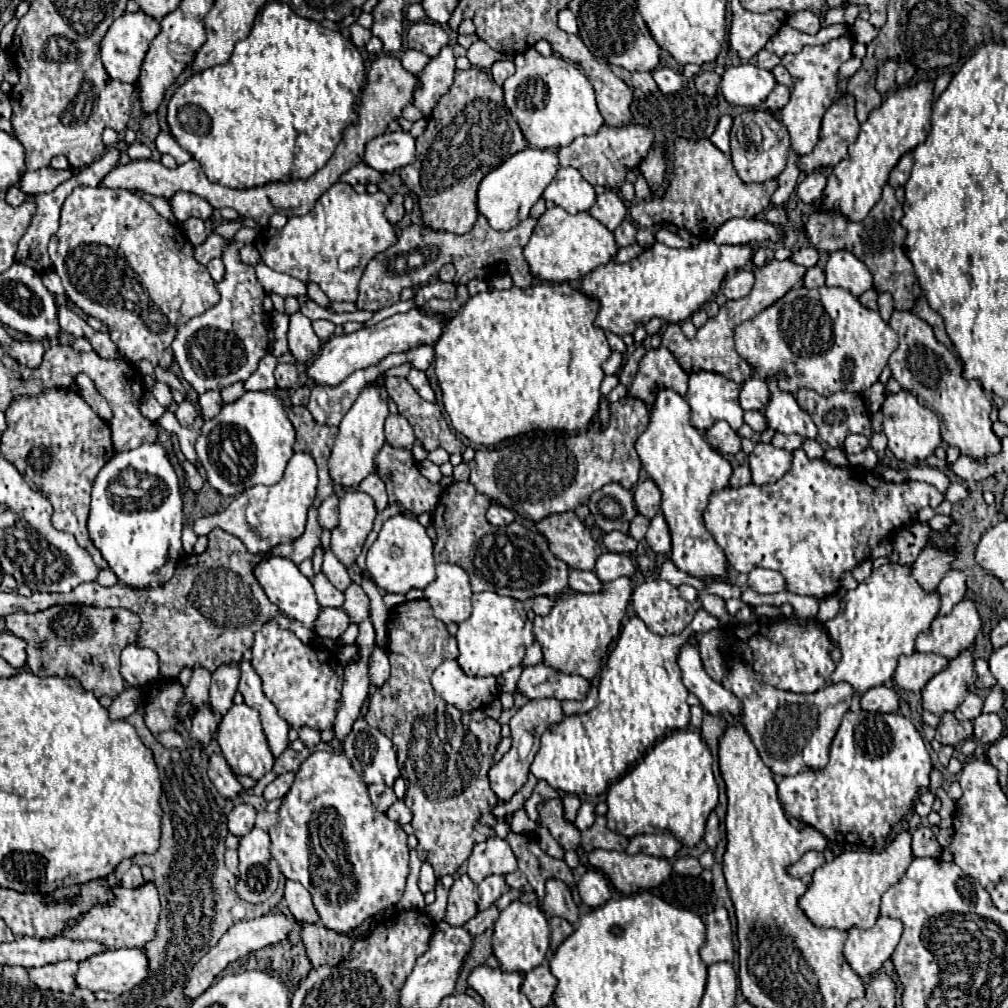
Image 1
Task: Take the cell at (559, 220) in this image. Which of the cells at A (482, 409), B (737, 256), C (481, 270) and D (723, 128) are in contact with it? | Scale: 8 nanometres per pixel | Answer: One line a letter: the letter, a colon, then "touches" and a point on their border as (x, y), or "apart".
A: touches (556, 282)
B: touches (595, 269)
C: touches (524, 247)
D: apart

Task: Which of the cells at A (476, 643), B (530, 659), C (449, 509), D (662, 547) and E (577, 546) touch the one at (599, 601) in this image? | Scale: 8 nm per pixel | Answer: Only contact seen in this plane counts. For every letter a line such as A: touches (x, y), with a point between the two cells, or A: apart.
A: touches (532, 631)
B: touches (540, 649)
C: touches (561, 594)
D: apart
E: apart

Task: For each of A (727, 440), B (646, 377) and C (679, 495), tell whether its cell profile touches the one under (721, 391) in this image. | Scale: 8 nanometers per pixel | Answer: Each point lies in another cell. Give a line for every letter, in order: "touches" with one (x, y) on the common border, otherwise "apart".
A: touches (719, 421)
B: touches (687, 385)
C: touches (689, 417)

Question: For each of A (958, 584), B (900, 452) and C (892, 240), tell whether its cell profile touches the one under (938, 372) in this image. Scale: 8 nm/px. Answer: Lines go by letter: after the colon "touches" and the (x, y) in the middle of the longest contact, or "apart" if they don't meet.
A: apart
B: touches (926, 407)
C: touches (902, 310)

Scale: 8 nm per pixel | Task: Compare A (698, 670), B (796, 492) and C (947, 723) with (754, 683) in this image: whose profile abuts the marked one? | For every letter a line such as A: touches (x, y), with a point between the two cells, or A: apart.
A: touches (735, 694)
B: apart
C: apart

